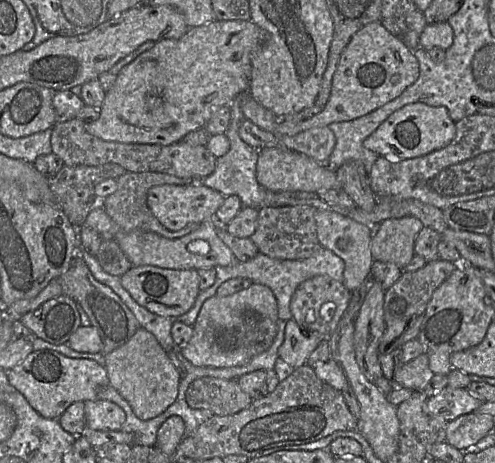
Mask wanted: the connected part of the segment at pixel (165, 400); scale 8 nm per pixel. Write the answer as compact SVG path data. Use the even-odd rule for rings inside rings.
M144 328L122 346L105 355L109 384L130 404L134 414L148 420L162 414L178 396L180 373L155 336Z

